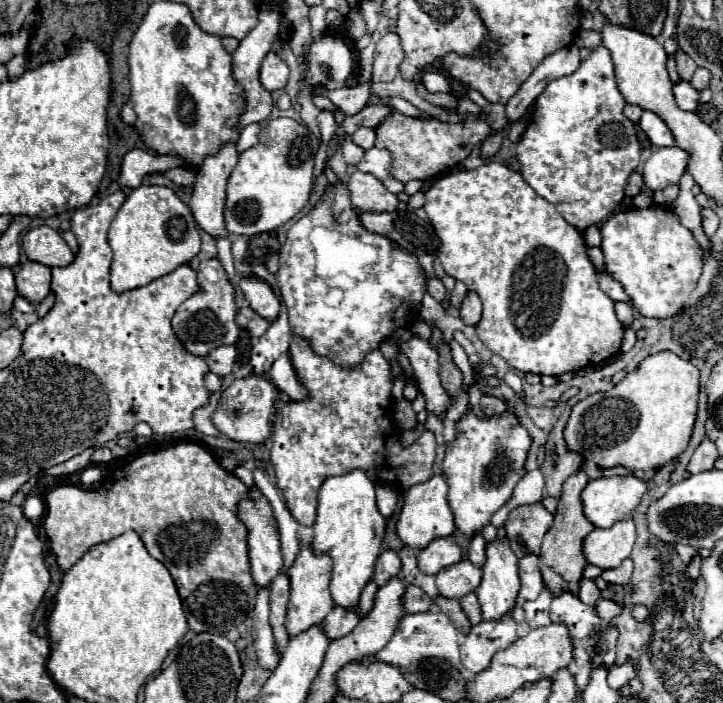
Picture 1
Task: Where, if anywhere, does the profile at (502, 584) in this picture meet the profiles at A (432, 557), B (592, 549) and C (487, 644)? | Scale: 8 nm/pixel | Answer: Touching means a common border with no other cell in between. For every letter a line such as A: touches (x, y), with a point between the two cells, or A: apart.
A: apart
B: apart
C: touches (497, 620)

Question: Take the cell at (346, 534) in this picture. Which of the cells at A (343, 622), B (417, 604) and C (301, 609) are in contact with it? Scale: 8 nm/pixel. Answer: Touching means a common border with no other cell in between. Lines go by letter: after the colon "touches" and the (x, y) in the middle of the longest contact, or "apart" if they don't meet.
A: touches (344, 606)
B: apart
C: touches (331, 570)

